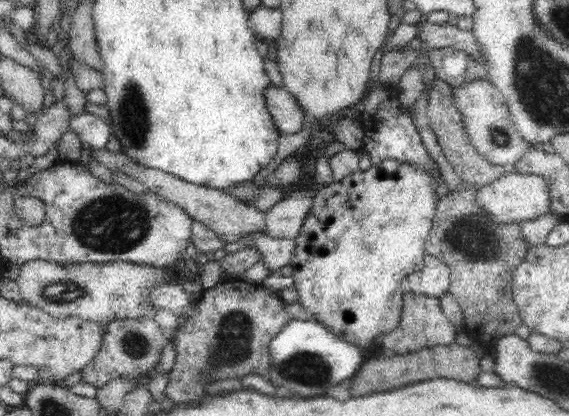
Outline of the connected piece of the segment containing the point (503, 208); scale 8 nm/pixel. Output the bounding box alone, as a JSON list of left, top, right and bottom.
[477,169,552,224]

